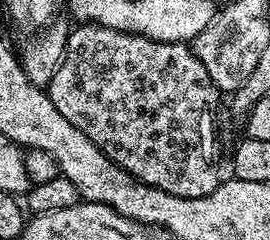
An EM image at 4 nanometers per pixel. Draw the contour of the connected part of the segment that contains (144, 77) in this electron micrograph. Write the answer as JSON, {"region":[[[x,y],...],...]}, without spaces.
{"region":[[[82,23],[70,30],[65,42],[65,56],[61,58],[59,69],[51,77],[47,94],[51,97],[55,109],[59,109],[59,113],[63,113],[63,117],[67,117],[67,121],[71,121],[75,129],[79,129],[79,133],[85,133],[112,163],[116,163],[141,183],[151,185],[155,189],[163,189],[163,193],[171,193],[175,197],[194,199],[207,197],[207,193],[215,193],[215,189],[223,182],[222,176],[217,176],[217,131],[213,128],[219,92],[217,86],[211,81],[207,69],[203,69],[203,61],[199,61],[199,57],[193,52],[192,46],[155,41],[126,31],[107,29],[98,23]]]}

